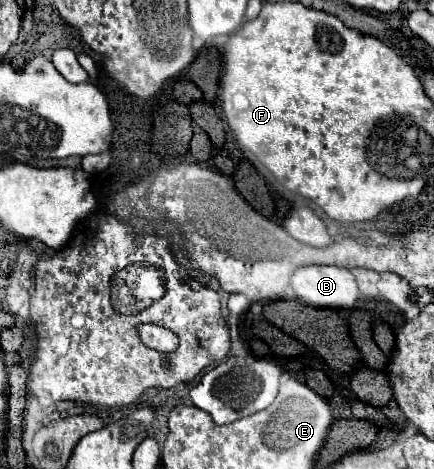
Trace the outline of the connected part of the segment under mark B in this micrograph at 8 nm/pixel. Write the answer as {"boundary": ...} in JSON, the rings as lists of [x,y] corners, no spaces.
{"boundary":[[[305,266],[293,272],[291,288],[295,296],[315,308],[355,308],[359,300],[357,280],[347,268]]]}

